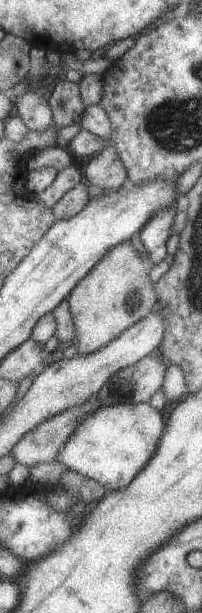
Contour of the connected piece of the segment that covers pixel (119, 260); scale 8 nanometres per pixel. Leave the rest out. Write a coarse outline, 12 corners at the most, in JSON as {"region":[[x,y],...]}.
{"region":[[130,241],[67,298],[79,356],[155,310],[156,285]]}

